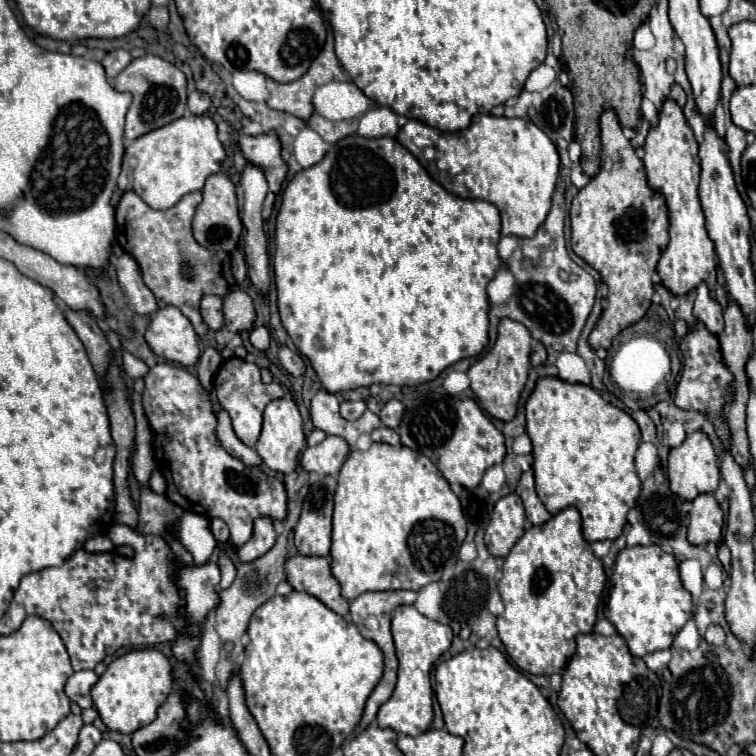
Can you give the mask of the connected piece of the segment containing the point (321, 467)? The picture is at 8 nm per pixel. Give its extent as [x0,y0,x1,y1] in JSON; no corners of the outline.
[299,436,349,476]

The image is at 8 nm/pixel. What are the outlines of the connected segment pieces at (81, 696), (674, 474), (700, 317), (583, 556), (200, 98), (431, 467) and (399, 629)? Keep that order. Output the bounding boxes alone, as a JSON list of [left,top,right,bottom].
[[65,670,97,708],[669,430,719,500],[693,284,723,336],[497,506,605,676],[187,92,211,114],[331,444,467,600],[377,606,453,736]]

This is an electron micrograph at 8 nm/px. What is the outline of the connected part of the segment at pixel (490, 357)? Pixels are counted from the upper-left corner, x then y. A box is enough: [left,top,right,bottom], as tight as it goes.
[467,318,531,420]

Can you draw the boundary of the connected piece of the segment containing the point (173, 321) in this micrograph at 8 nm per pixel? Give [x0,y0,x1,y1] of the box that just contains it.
[145,306,201,366]

